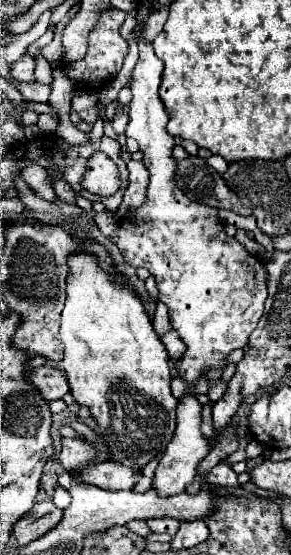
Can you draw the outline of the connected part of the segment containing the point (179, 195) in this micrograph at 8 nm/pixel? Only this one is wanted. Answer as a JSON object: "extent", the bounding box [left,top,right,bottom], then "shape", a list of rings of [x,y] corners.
{"extent":[110,39,266,383],"shape":[[[140,39],[140,59],[136,63],[136,69],[132,73],[132,103],[130,103],[130,123],[126,129],[126,137],[136,139],[142,151],[142,163],[148,169],[150,185],[146,191],[146,203],[124,217],[120,227],[110,235],[112,243],[120,249],[124,255],[124,261],[138,269],[144,267],[150,271],[150,275],[158,283],[158,299],[168,305],[170,309],[170,323],[172,327],[182,335],[184,343],[188,345],[184,357],[180,363],[176,363],[180,377],[184,377],[188,383],[194,383],[198,377],[206,375],[206,367],[212,369],[222,367],[226,355],[238,347],[246,347],[250,333],[258,325],[258,319],[264,311],[266,301],[266,267],[252,257],[234,237],[228,237],[224,233],[224,225],[218,221],[218,211],[214,207],[190,201],[174,183],[174,171],[176,171],[176,159],[172,157],[174,139],[166,133],[166,109],[160,101],[158,87],[160,87],[160,75],[162,75],[162,61],[156,57],[150,43]]]}

